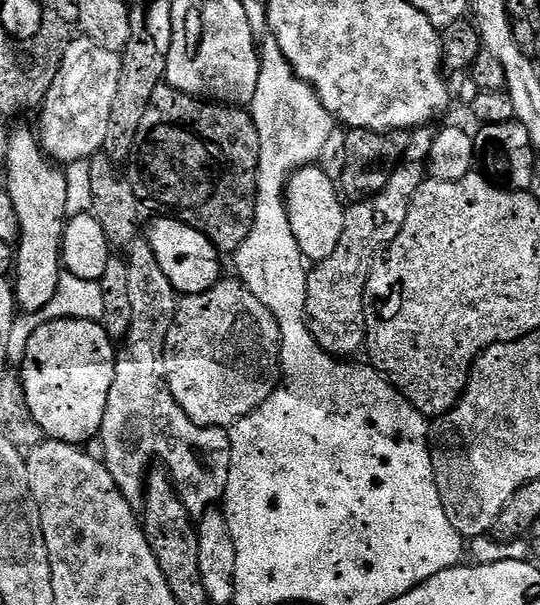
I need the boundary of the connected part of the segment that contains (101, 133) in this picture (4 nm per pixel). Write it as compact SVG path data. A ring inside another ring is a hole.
M76 37L72 40L70 49L66 51L66 57L62 57L62 69L58 69L58 77L54 77L54 85L50 85L50 93L46 93L44 105L38 111L39 143L48 158L60 165L83 163L91 160L99 152L96 151L99 147L101 150L107 144L108 130L112 124L114 97L118 97L123 68L121 52L106 49L87 37Z

